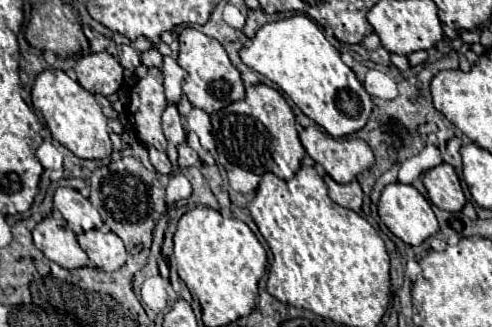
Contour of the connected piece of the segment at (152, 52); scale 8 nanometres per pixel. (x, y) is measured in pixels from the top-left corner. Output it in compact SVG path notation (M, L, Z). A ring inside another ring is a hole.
M156 47L140 53L140 59L142 59L142 63L144 63L146 67L162 67L162 55L158 53Z

